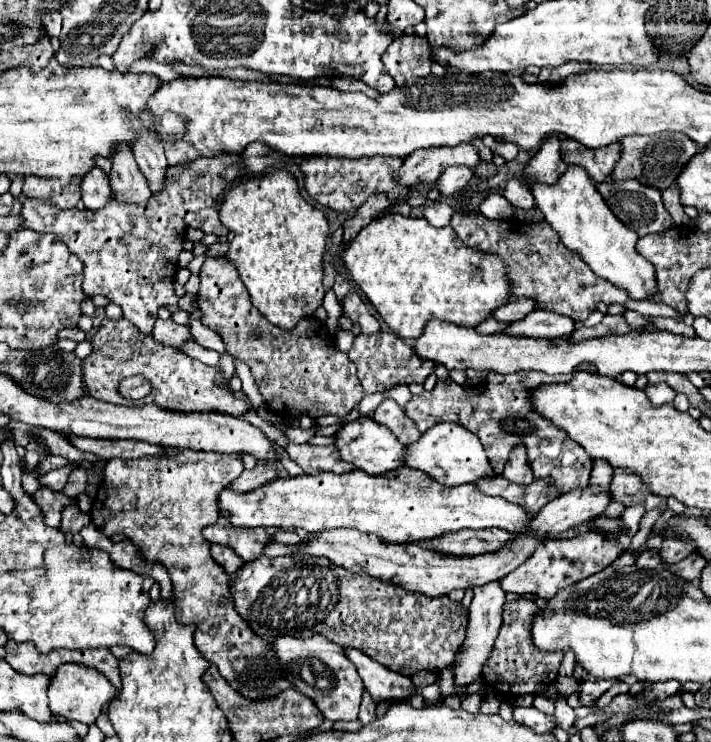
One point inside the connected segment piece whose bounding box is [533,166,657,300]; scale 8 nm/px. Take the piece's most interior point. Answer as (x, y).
(573, 207)

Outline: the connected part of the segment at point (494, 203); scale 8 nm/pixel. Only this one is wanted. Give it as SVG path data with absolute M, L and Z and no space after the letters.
M489 194L483 202L481 202L481 212L487 218L499 218L499 220L507 220L513 216L513 206L501 196L501 194Z

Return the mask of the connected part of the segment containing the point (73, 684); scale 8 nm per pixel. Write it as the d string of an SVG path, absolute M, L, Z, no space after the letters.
M61 664L49 684L49 708L55 716L89 726L95 722L99 712L117 698L117 694L119 692L113 688L113 684L105 678L105 674L97 672L97 668L89 668L85 664Z

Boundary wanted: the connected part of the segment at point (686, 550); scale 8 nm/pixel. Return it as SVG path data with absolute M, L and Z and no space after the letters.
M663 540L661 548L659 548L659 556L661 556L661 562L667 562L667 564L677 564L679 560L687 558L689 554L695 552L695 546L693 542L681 542L681 540Z

